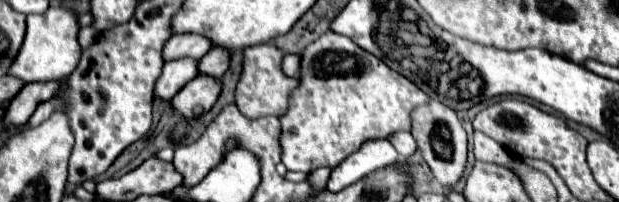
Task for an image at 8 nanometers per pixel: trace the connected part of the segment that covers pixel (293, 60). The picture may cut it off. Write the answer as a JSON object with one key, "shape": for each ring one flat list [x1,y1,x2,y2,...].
{"shape":[[287,54,283,60,283,72,287,72,287,76,295,76,299,74,299,54]]}

